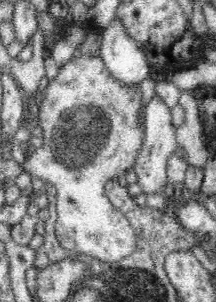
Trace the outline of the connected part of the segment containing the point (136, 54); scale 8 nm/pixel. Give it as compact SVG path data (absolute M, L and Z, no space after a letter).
M116 16L104 27L101 38L99 53L117 80L125 84L140 84L150 75L144 48L129 34L119 17Z

